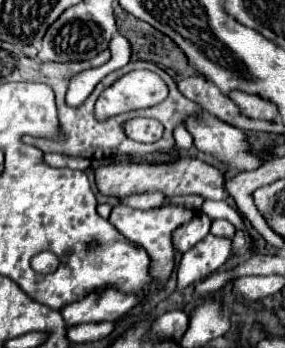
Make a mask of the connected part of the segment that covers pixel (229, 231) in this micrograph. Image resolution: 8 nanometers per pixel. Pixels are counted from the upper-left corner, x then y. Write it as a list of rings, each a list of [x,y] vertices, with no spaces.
[[[215,219],[213,225],[211,225],[211,235],[233,239],[235,237],[235,227],[229,221],[225,221],[225,219]]]

